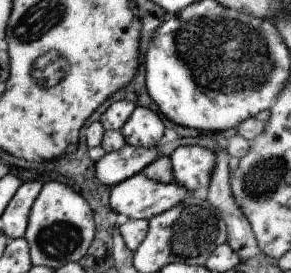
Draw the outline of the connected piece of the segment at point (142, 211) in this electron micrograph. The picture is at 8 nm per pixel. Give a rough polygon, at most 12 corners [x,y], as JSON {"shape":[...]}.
{"shape":[[138,172],[110,186],[108,205],[147,220],[180,203],[175,182]]}

